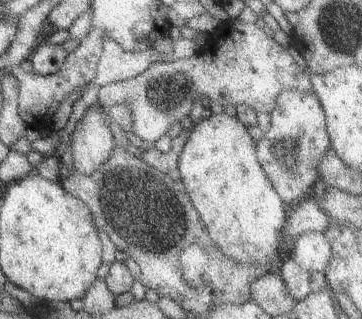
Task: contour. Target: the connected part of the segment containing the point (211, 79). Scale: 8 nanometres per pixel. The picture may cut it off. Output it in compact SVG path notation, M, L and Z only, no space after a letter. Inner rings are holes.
M224 20L208 34L208 40L194 56L174 59L164 58L128 80L100 86L97 101L100 106L125 104L131 118L131 132L142 141L153 144L175 122L184 119L192 104L208 98L220 106L244 104L255 113L269 113L280 92L298 89L298 92L314 94L308 86L308 76L286 48L279 46L272 37L253 23Z

